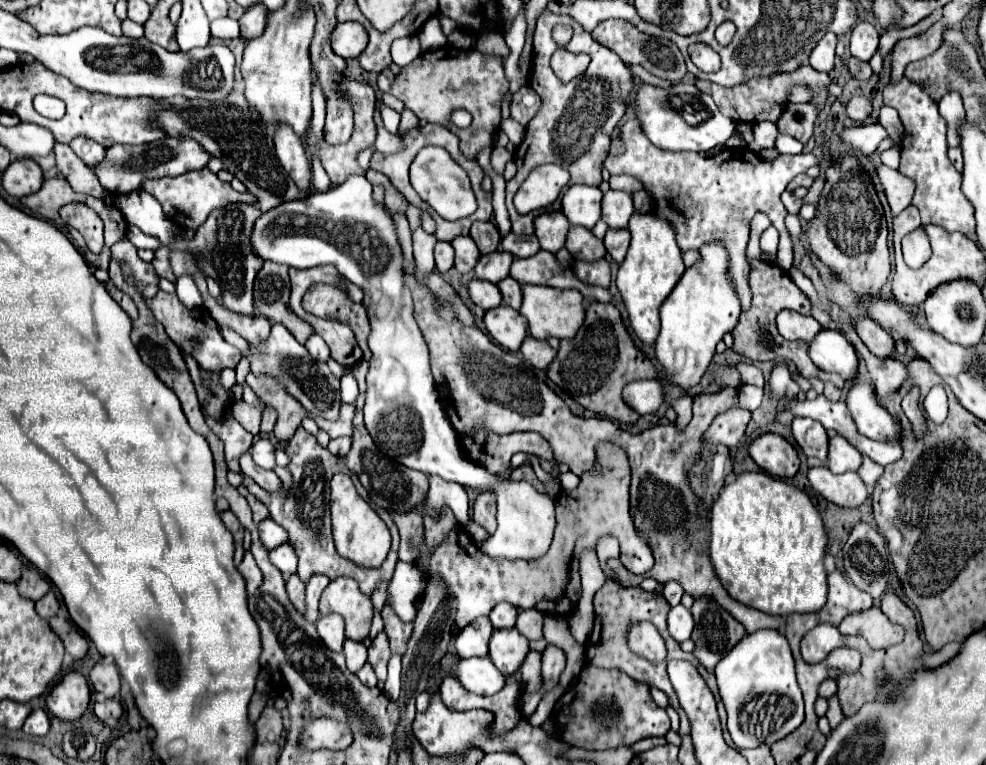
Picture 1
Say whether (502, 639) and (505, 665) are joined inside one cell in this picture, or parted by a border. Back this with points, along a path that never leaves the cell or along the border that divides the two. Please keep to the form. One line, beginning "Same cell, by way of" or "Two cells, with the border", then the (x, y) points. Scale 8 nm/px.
Same cell, by way of (504, 652)

